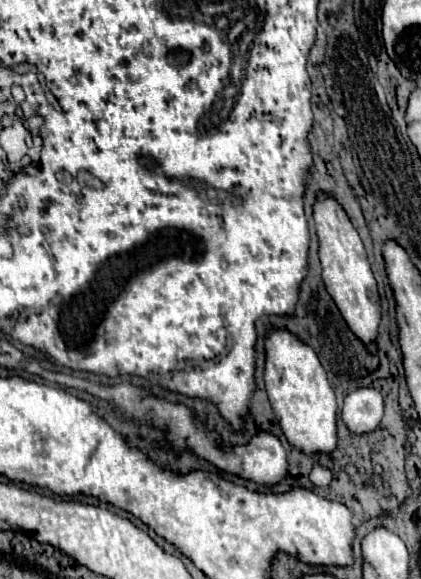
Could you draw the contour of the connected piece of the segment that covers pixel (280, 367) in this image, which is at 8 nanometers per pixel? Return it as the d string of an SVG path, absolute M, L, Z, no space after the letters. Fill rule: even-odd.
M274 332L266 340L266 392L290 446L304 454L332 456L338 448L338 404L316 352L290 332Z

